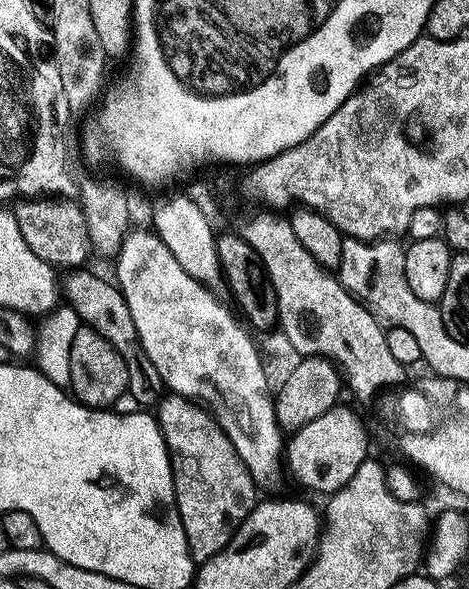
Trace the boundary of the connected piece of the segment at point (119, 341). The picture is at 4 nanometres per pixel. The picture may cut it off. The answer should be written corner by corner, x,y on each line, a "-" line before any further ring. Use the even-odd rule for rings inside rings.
84,267
66,274
62,278
61,293
65,298
66,304
73,311
77,311
80,322
86,328
95,329
125,359
129,367
129,397
136,401
139,407
155,407
165,396
165,386
161,375
158,374
156,367
150,362
149,355
143,350
141,339
138,337
137,326
130,314
129,303
123,297
123,293
118,284
102,281
95,273
90,273
90,268
-
151,405
151,406
147,406

